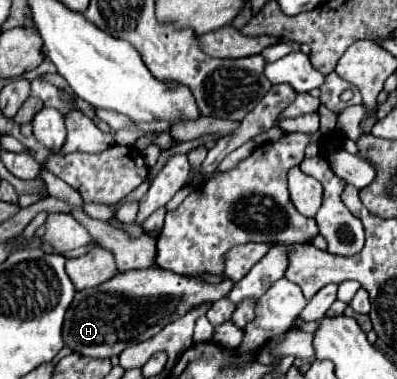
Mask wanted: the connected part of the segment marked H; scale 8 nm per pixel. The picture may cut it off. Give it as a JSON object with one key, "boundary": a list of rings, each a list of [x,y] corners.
{"boundary":[[[147,268],[137,272],[117,272],[111,280],[101,286],[79,290],[65,312],[63,322],[63,342],[73,352],[91,358],[111,358],[119,356],[127,346],[143,342],[169,322],[181,318],[193,304],[215,302],[225,298],[233,288],[233,282],[225,278],[221,284],[211,286],[197,278],[187,278],[161,268]]]}

